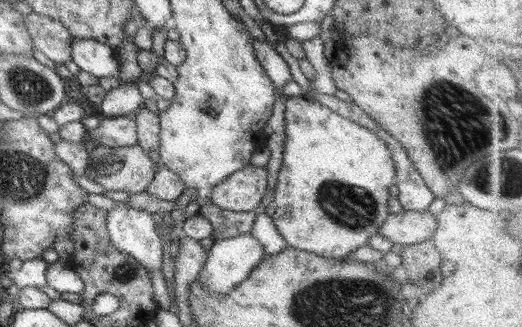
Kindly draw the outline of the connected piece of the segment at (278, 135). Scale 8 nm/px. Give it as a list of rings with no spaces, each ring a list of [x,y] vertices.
[[[277,97],[273,106],[273,112],[265,126],[265,134],[268,136],[267,149],[271,152],[270,161],[265,167],[269,173],[269,190],[277,184],[277,175],[279,174],[284,146],[286,141],[286,127],[284,127],[284,114],[286,114],[285,100]]]

